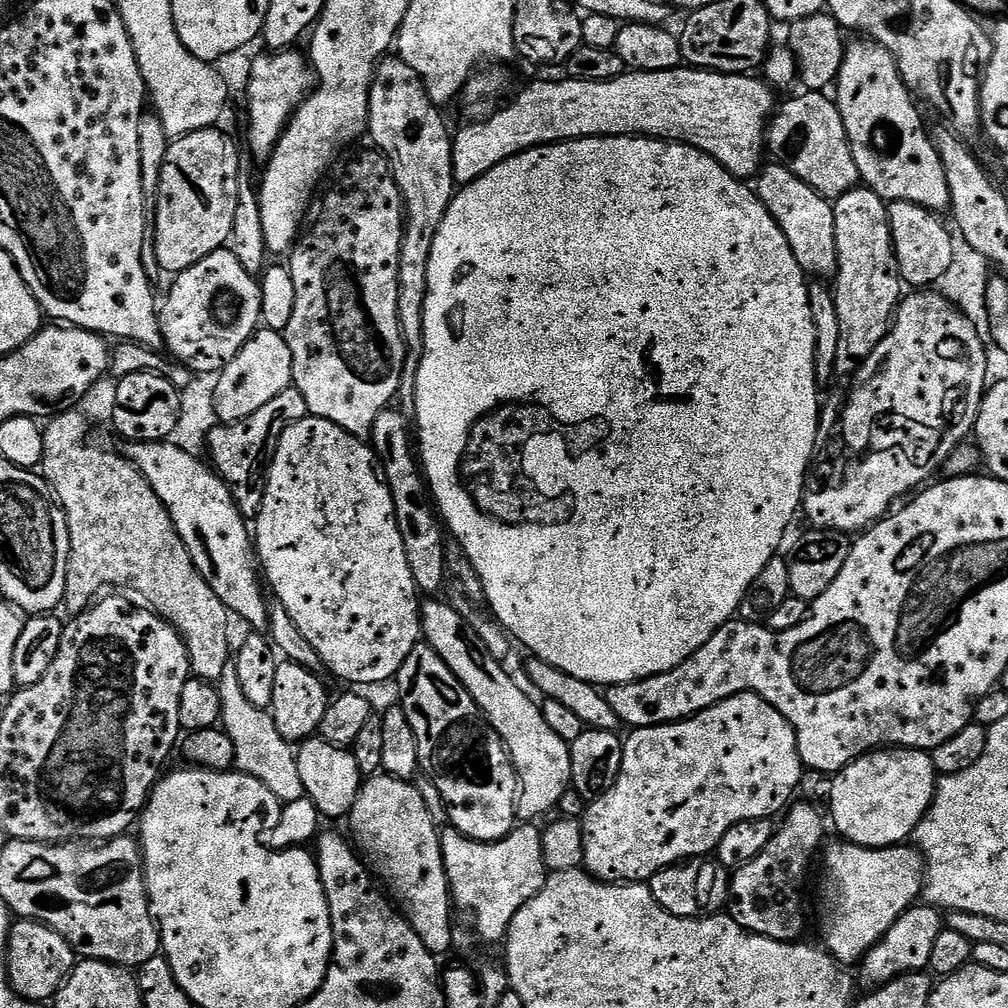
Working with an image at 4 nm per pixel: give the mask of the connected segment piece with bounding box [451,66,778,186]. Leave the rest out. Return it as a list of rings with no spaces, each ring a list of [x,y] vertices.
[[[681,66],[674,70],[662,70],[661,72],[634,72],[628,70],[625,71],[624,75],[606,82],[578,82],[567,78],[540,80],[537,84],[532,84],[529,88],[522,89],[505,108],[498,109],[489,120],[484,120],[481,124],[468,124],[460,133],[456,132],[451,137],[453,146],[453,178],[455,183],[460,186],[473,184],[479,176],[494,170],[494,166],[498,166],[498,162],[506,162],[506,158],[510,158],[519,152],[525,152],[527,148],[540,148],[544,144],[560,144],[564,140],[581,140],[591,136],[651,136],[654,140],[675,140],[678,144],[689,144],[706,154],[710,154],[710,158],[718,161],[730,174],[741,178],[752,178],[759,173],[762,167],[760,155],[763,157],[766,152],[768,122],[772,119],[774,109],[778,104],[778,100],[772,97],[773,89],[763,79],[755,80],[756,78],[752,74],[705,72],[703,68]]]

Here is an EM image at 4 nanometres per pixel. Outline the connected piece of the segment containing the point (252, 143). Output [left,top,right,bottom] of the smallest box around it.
[248,50,314,162]

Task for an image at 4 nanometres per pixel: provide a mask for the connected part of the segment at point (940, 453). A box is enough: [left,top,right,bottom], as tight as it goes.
[802,290,986,534]

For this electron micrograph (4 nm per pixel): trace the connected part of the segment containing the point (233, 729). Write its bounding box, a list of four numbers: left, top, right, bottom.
[218,662,304,805]

